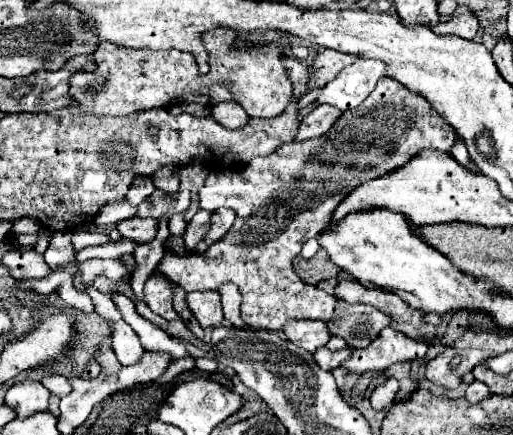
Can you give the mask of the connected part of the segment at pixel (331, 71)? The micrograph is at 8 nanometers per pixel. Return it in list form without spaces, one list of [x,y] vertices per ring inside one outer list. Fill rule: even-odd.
[[[325,50],[321,52],[315,62],[313,62],[313,68],[315,68],[315,74],[311,78],[311,84],[309,88],[319,88],[319,86],[325,86],[327,82],[331,82],[343,68],[351,66],[353,62],[357,62],[359,56],[345,56],[341,52],[333,52],[333,50]]]

